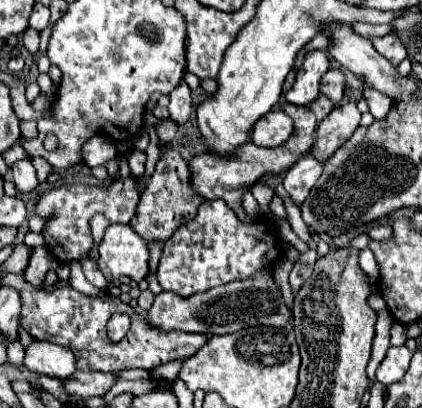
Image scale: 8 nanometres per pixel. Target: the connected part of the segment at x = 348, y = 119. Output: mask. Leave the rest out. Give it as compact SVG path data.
M344 103L340 107L334 107L334 111L320 123L316 131L316 143L312 147L314 159L324 163L332 157L332 153L344 145L354 129L360 125L360 111L356 103Z

